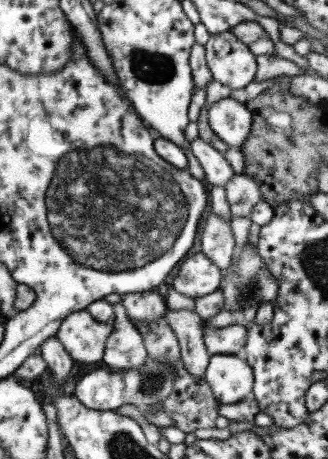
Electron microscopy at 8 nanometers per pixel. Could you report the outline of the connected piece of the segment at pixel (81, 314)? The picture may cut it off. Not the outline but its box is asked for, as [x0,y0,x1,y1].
[55,310,113,364]

